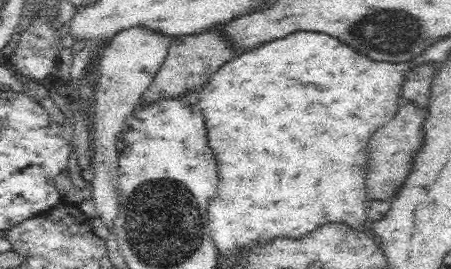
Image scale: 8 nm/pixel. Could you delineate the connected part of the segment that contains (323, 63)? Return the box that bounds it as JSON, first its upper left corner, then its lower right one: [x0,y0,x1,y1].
[198,30,412,251]

